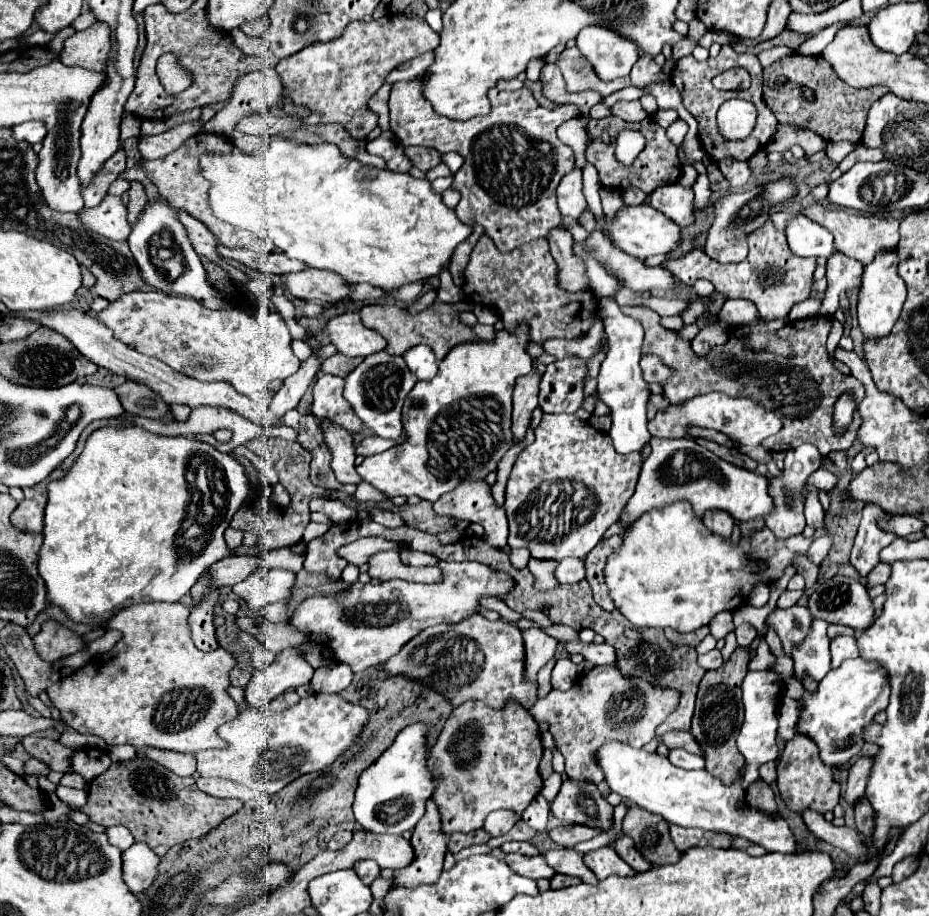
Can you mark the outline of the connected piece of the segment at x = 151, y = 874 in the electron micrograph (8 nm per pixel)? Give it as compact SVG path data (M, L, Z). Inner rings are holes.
M133 843L129 849L123 851L123 879L129 891L141 893L145 891L157 875L159 857L145 845Z

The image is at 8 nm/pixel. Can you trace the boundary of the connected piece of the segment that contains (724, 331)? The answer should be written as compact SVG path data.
M717 321L715 325L705 327L697 333L697 337L693 339L693 351L697 355L705 355L705 353L709 353L711 347L725 343L727 339L729 339L729 327L721 321Z

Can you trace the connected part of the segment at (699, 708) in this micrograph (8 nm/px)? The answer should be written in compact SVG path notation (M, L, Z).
M737 647L733 655L715 671L707 671L699 683L697 693L697 705L693 715L693 737L705 751L705 769L719 777L723 783L733 783L737 777L739 767L745 763L741 759L741 753L737 751L735 739L739 733L739 727L743 723L743 703L741 703L741 681L747 673L747 663L751 659L749 647Z

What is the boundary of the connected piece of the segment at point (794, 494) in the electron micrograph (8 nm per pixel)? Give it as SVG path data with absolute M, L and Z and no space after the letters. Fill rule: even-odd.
M803 443L785 455L783 475L769 477L769 493L775 499L775 511L773 511L773 515L765 517L765 527L769 527L773 531L773 535L777 535L779 539L787 539L789 535L799 535L805 529L805 517L803 517L803 501L805 499L801 497L801 489L805 487L805 479L815 469L819 469L819 465L821 465L819 449L813 447L811 443Z

